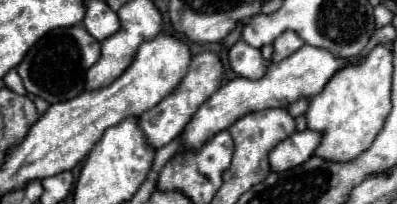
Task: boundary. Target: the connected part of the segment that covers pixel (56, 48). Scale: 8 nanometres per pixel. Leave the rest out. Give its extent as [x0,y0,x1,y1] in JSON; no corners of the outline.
[18,24,100,104]

